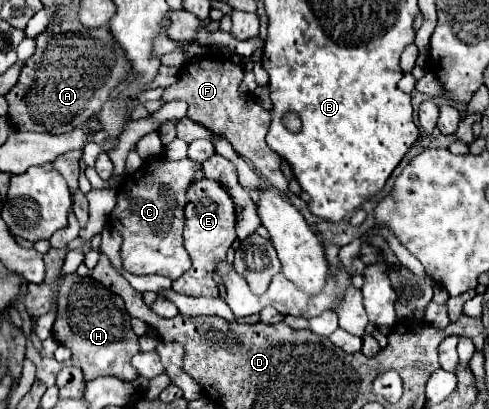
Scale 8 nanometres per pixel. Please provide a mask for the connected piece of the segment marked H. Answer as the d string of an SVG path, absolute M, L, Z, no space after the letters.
M50 250L44 254L45 278L42 284L28 284L26 308L32 316L42 316L52 308L52 296L58 292L58 316L54 324L54 338L72 350L72 364L80 366L86 380L96 380L100 376L116 376L120 380L132 382L138 374L130 366L130 358L140 352L138 336L132 332L130 314L118 294L104 288L90 276L82 278L78 274L62 276L60 268L66 250Z

